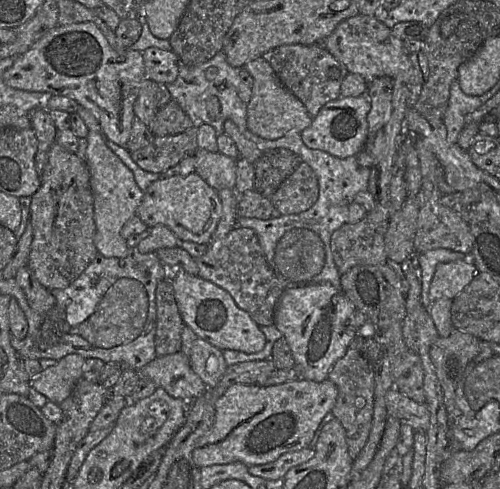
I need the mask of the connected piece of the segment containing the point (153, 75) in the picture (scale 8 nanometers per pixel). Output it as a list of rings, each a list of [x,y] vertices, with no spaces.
[[[149,47],[142,52],[145,78],[159,84],[173,83],[178,77],[178,57],[171,50]]]

